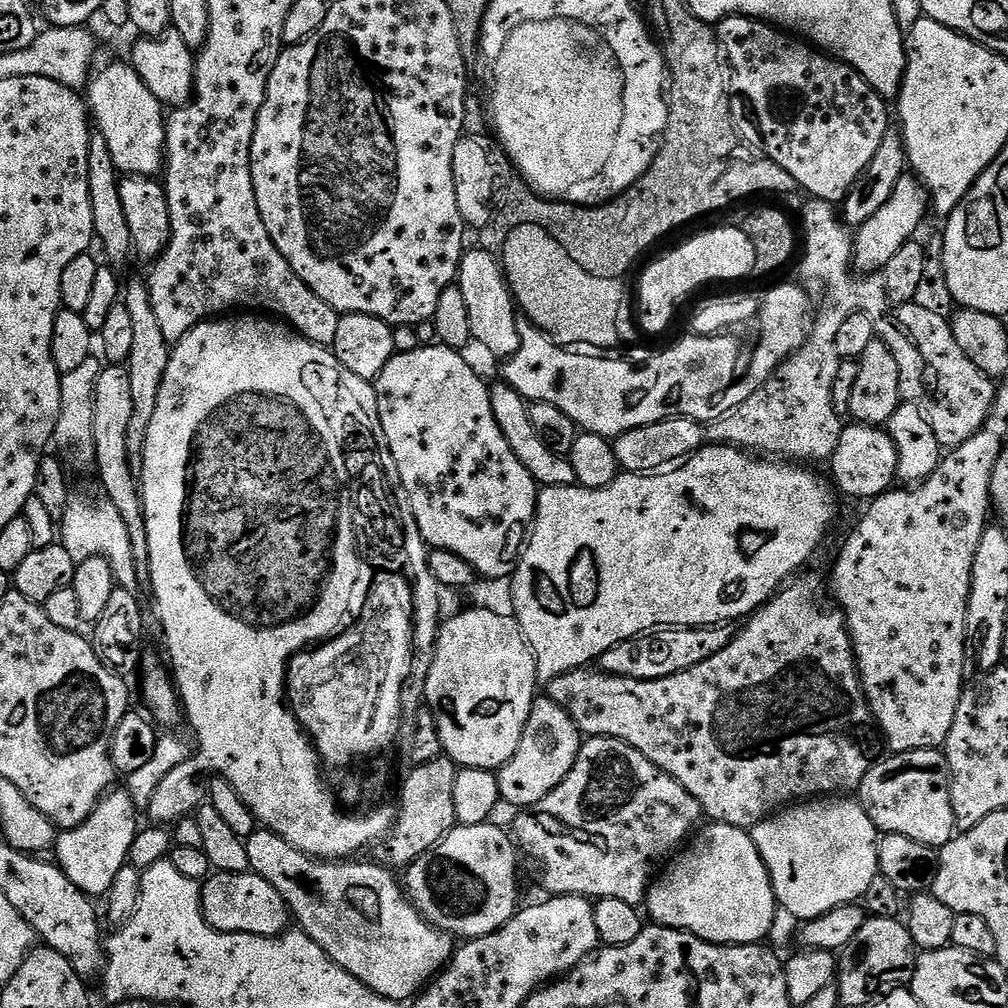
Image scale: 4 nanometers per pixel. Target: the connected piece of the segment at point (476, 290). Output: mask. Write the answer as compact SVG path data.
M476 246L474 250L465 251L460 260L460 271L458 273L458 286L462 290L462 299L466 301L466 310L470 314L470 330L472 340L480 343L492 356L497 356L500 362L513 356L520 345L518 334L518 309L516 301L512 299L512 292L508 288L508 282L504 279L504 270L501 261L493 253L485 252L483 248Z

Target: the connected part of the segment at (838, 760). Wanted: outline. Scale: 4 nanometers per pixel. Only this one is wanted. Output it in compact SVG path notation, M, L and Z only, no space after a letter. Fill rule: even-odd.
M816 576L799 580L789 583L768 603L760 605L751 616L747 617L743 625L745 628L741 632L737 631L726 647L718 650L718 654L706 658L706 662L698 662L698 666L690 666L690 670L670 674L666 678L657 680L639 680L638 678L622 678L609 672L593 670L591 667L576 668L572 672L547 681L546 695L554 702L558 702L558 706L562 706L566 714L570 714L570 718L578 725L585 737L614 738L638 750L638 754L642 754L650 762L654 762L654 766L670 774L674 782L686 786L686 790L690 790L690 794L694 794L694 798L700 803L701 813L709 821L718 824L729 824L735 828L750 830L755 824L762 823L769 816L793 802L804 802L809 798L828 798L833 794L855 793L859 789L862 778L866 778L866 774L870 774L870 770L876 765L876 761L881 759L882 733L876 719L872 716L864 687L860 685L860 672L856 669L856 655L848 633L848 620L839 607L828 608L829 601L826 596L826 601L824 601L824 596L820 593L823 588L825 591L825 581L823 584Z

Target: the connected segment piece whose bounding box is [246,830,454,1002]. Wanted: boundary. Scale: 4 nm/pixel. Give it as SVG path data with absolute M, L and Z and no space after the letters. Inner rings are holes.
M257 830L253 836L247 837L246 843L248 846L248 853L250 854L251 871L262 878L266 878L266 882L270 882L270 886L274 886L274 890L278 890L278 894L282 894L282 898L288 901L289 911L294 917L295 923L296 920L300 923L297 925L299 925L304 933L314 942L318 942L318 946L322 946L322 950L332 961L338 966L345 968L351 976L358 978L370 990L374 990L378 994L382 994L391 1000L398 1000L401 1002L411 1001L421 989L431 984L432 981L444 971L448 961L451 960L454 951L453 937L447 932L441 932L439 928L428 923L428 921L420 915L418 909L416 909L414 905L412 905L411 900L409 900L407 891L402 887L401 881L398 879L397 873L393 871L393 869L379 862L373 862L373 864L352 864L356 862L349 862L344 858L317 860L315 856L302 854L302 850L294 850L294 846L290 846L290 842L286 842L286 838L282 838L278 834L267 830Z

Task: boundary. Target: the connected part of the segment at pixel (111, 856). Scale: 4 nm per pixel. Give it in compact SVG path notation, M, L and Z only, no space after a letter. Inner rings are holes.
M118 789L105 793L86 822L61 831L54 845L57 865L80 890L93 898L107 895L115 875L129 861L130 846L140 829L138 804L132 800L127 789Z

